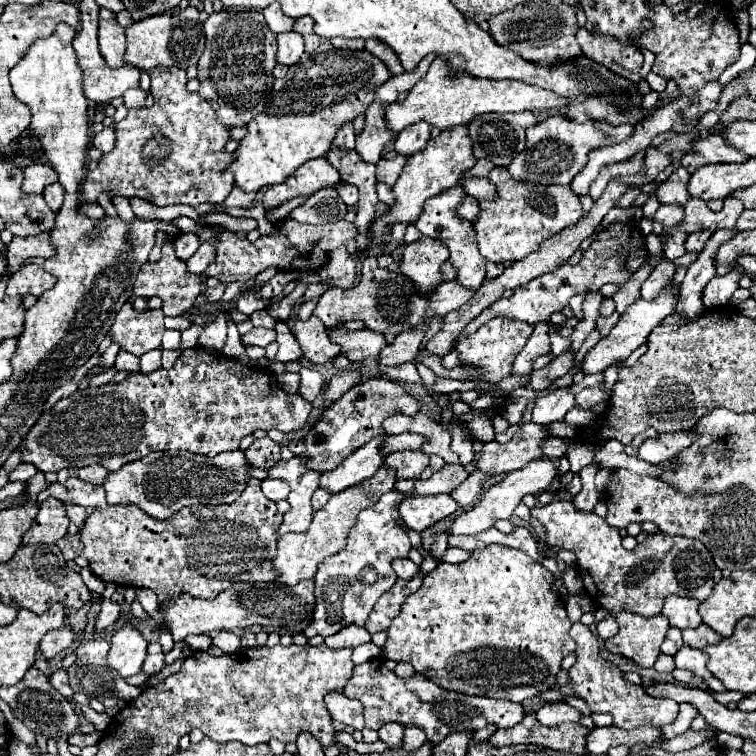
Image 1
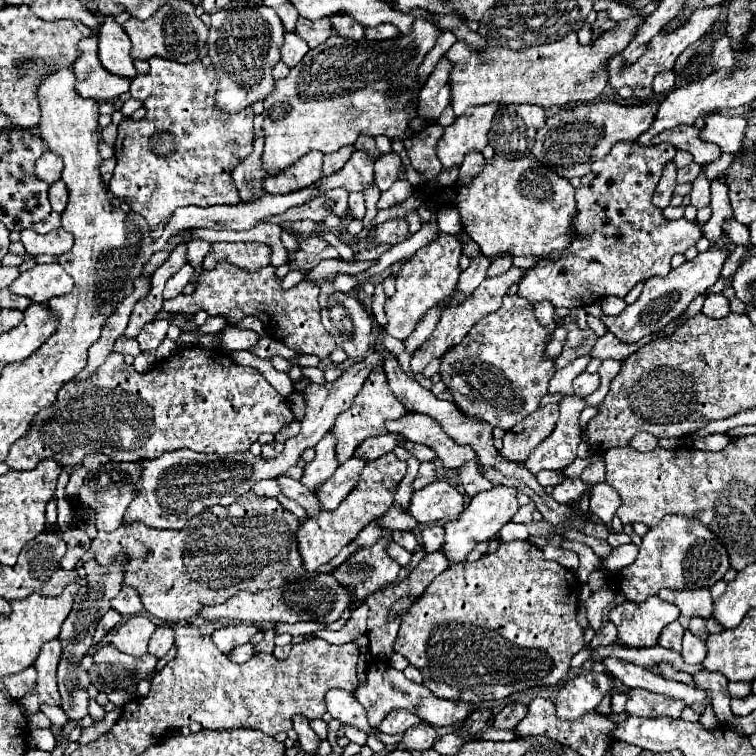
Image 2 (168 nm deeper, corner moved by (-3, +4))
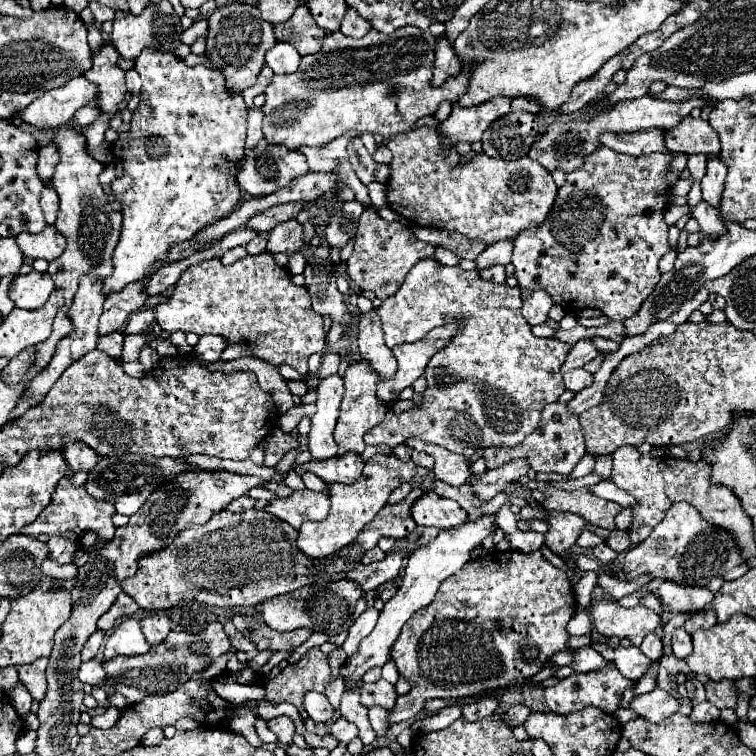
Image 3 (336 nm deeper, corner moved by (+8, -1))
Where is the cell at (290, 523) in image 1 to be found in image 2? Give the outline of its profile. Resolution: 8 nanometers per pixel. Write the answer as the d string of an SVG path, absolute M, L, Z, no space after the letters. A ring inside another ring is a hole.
M327 433L317 445L315 445L315 459L305 463L303 467L303 475L301 475L301 483L309 489L315 491L319 489L319 485L323 485L323 481L327 481L337 469L337 461L335 461L335 439L331 433Z

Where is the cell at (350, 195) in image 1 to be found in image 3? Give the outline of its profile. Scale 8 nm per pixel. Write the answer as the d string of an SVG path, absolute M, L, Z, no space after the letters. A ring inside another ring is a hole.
M352 200L352 202L344 202L342 208L328 220L326 230L324 230L324 238L332 248L344 248L348 244L348 240L352 240L356 236L356 226L358 226L358 218L364 212L362 204Z

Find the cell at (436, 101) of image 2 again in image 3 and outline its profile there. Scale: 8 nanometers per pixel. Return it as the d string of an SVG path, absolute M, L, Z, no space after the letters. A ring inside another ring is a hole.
M440 36L438 44L436 44L436 60L434 60L434 86L440 86L448 76L456 76L462 70L462 62L460 58L456 58L452 44Z

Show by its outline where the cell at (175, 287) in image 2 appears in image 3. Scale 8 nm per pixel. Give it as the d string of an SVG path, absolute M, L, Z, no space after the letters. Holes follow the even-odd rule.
M138 310L128 318L128 324L124 328L124 334L144 334L154 324L154 310Z

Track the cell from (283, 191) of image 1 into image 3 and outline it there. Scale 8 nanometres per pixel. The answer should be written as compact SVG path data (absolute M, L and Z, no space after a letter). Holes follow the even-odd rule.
M262 138L256 144L256 150L252 150L252 154L248 154L248 158L244 158L244 170L240 170L240 174L236 176L236 182L254 198L262 198L262 196L268 196L268 194L288 186L290 180L304 176L306 172L308 172L308 162L306 162L304 154L300 154L296 150L288 150L286 146L272 146L266 138Z

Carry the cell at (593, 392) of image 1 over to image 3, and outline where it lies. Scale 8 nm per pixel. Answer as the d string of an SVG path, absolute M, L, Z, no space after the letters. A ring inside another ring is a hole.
M578 368L578 370L570 370L564 374L564 384L568 390L572 392L580 392L584 390L586 386L592 384L592 374L586 372L584 368Z

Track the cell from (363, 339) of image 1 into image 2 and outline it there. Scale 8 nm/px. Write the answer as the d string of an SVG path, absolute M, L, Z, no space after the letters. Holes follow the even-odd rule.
M327 281L321 285L319 305L323 327L349 357L359 359L373 347L373 319L357 299L335 293L331 281Z

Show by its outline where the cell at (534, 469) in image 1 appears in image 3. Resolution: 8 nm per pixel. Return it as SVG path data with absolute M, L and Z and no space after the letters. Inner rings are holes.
M482 516L480 520L472 522L464 522L458 528L450 528L450 530L440 530L438 538L432 540L426 546L416 548L410 556L408 556L408 564L404 570L404 578L398 586L398 592L394 594L394 598L390 602L384 604L384 610L380 612L380 618L374 626L374 630L360 642L358 650L354 656L350 656L344 662L344 676L348 680L348 690L354 690L358 682L362 682L362 676L372 670L372 668L382 668L388 660L390 660L390 650L396 642L396 636L400 636L402 626L410 620L410 616L418 610L422 610L424 606L428 606L432 602L432 598L438 592L438 586L444 578L456 574L460 570L460 566L464 566L470 560L470 552L474 546L482 544L482 540L492 532L492 524L494 524L494 516Z

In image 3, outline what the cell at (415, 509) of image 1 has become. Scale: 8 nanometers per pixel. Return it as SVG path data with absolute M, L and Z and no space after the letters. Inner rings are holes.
M426 492L412 506L412 518L418 526L434 526L440 530L456 528L468 520L468 512L454 500L440 498L436 492Z

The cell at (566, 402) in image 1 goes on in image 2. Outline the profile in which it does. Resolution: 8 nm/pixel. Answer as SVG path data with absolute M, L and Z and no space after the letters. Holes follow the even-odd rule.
M585 355L585 357L577 357L577 359L575 359L573 363L569 363L565 369L557 371L557 373L553 375L551 383L549 383L549 395L555 395L555 393L559 393L559 395L563 395L563 397L575 395L571 383L573 383L573 379L575 379L579 373L585 371L585 367L587 367L589 361L591 361L589 355Z

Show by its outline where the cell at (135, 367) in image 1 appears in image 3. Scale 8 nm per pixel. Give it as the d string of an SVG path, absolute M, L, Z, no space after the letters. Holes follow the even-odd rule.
M112 332L112 334L106 334L104 338L98 338L98 350L106 352L110 358L118 360L122 354L122 342L124 342L124 334Z

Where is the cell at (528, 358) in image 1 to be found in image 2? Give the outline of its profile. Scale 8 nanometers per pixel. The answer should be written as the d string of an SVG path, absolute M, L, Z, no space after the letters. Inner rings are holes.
M541 301L539 305L535 305L535 317L549 333L553 333L557 329L557 323L553 319L553 311L555 311L555 307L549 301Z

